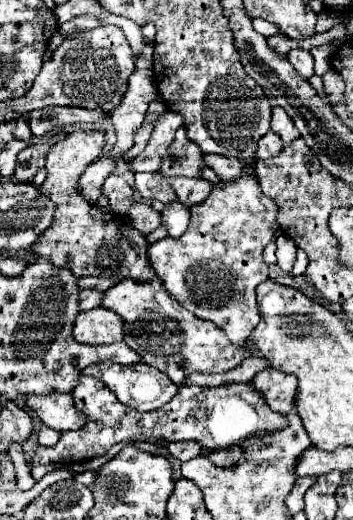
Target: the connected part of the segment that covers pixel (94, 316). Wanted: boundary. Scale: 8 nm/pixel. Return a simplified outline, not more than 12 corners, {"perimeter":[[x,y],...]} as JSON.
{"perimeter":[[105,307],[79,311],[73,337],[85,345],[119,343],[123,321]]}

